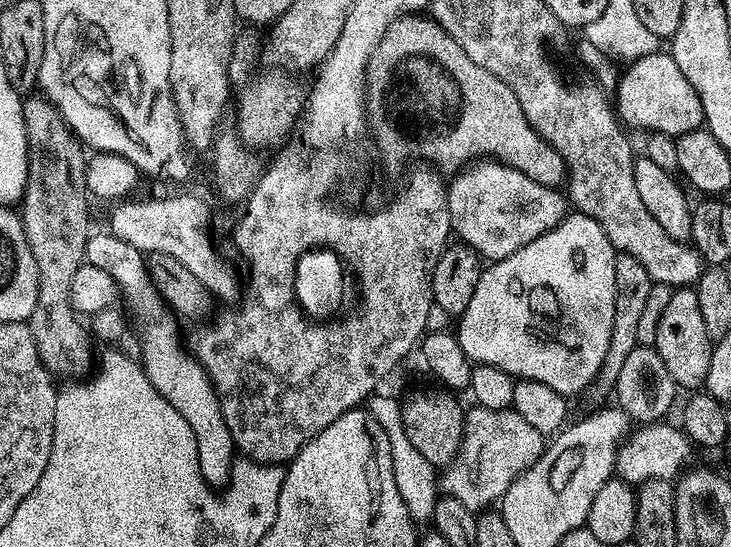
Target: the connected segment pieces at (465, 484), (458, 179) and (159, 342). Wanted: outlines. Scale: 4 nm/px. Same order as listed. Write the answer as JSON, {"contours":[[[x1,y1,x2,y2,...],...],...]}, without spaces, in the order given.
{"contours":[[[472,406,469,412,467,409,463,413,460,444,447,461,445,472,439,473,439,487,443,495,458,498,462,506,473,510,487,509,499,501,504,491,539,458,545,447,542,433,534,430,534,426,530,426,530,422,511,407]],[[476,162,457,171,453,176,456,177,453,178,452,184,450,180,447,185,448,219,451,227,453,229,456,227,456,232,460,235,457,237,463,243,470,245,481,257,489,256,489,261,495,262,502,256,508,256,526,242,540,236,543,232,548,232,566,214,566,209,564,209,566,196,563,191,557,190,551,184,543,184,541,180,522,174,522,170,512,168,508,163]],[[118,241,116,244,116,287,118,289,119,295,124,296,124,300,129,304,130,307,133,308,134,311,140,312,140,317,137,318,136,324,140,327,140,357,138,356,138,363,144,372,148,381,154,386,154,390,158,390,159,396,162,398,166,398,166,402,170,402,170,406,174,406,174,410,178,410,178,414,182,414,182,418,186,418,186,422,188,424,188,428,190,430,194,430,194,434,196,435,196,463,199,467,200,473,202,474,202,478,204,479,205,484,208,485,209,488,213,490,220,490,227,485,228,477,232,471,232,466,234,463,234,455,232,456,231,450,234,450,234,445,232,443,232,430,230,427,229,417,224,416,222,414,222,406,220,405,220,399,216,396,216,391,214,390,214,386,212,385,212,379,208,376,208,371,204,369,202,365,200,365,199,359,195,355,192,356,187,352,186,349,180,345,180,332,176,329,176,324,178,325,178,320,175,315,171,311,166,310,166,304,162,299,162,296,159,292,156,291,155,284,152,283,152,275,148,272,148,262,145,256,145,253,139,252,137,248,134,246,130,246,126,242]]]}

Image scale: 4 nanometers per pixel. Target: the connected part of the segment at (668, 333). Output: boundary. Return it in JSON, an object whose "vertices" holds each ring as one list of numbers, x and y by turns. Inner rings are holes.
{"vertices":[[677,287,672,297,660,309,660,315,656,318,654,347,666,365,666,370,670,370,670,378,677,386,684,387,685,384,688,390,692,390,707,381,714,340,708,334,706,322,702,322,702,309,698,307,695,287]]}

